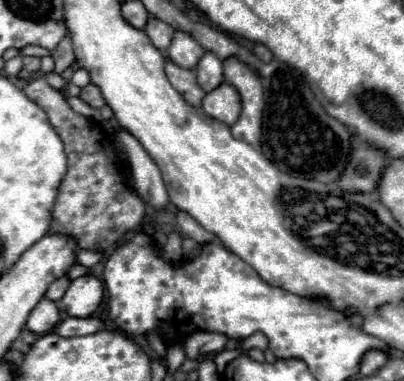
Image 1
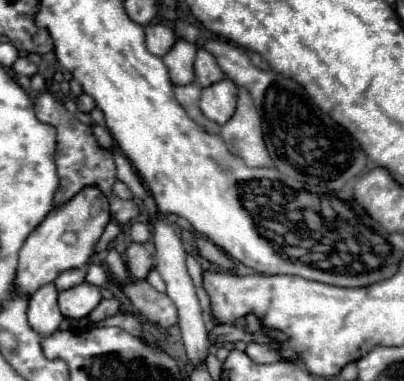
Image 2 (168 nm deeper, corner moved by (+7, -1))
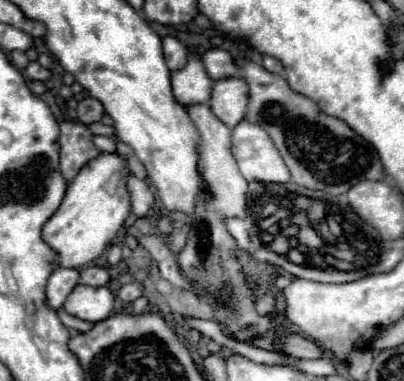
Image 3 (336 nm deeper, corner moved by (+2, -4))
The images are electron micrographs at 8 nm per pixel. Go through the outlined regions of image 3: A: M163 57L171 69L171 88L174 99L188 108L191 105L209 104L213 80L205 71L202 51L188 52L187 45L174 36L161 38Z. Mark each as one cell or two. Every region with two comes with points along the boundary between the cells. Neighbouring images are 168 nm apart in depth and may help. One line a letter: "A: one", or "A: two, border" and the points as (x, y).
A: two, border (188, 52), (185, 64), (171, 72)

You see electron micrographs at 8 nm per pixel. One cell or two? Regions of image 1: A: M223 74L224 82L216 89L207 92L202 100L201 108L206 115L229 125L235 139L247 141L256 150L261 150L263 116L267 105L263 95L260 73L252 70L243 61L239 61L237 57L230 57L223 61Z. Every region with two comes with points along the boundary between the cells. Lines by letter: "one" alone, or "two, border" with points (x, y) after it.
A: two, border (224, 82), (231, 84), (240, 95), (240, 114), (231, 126)

